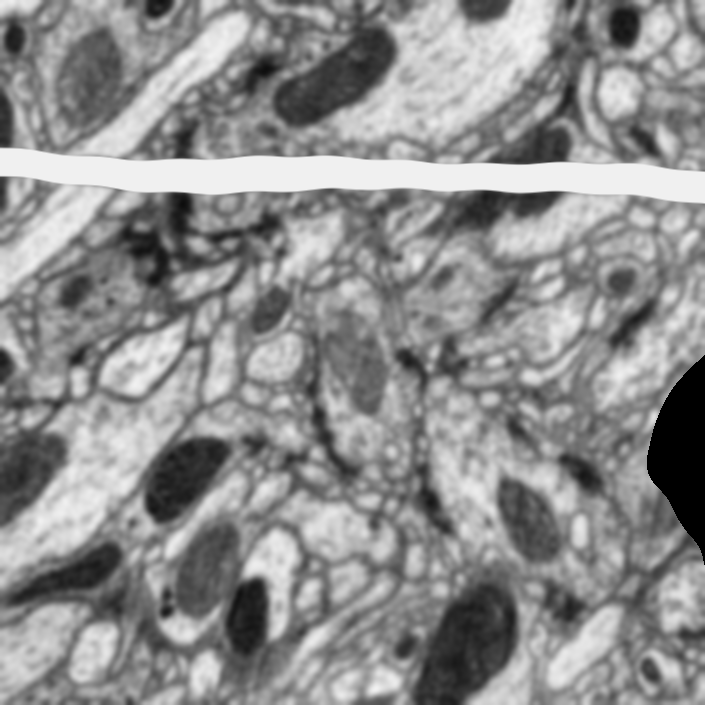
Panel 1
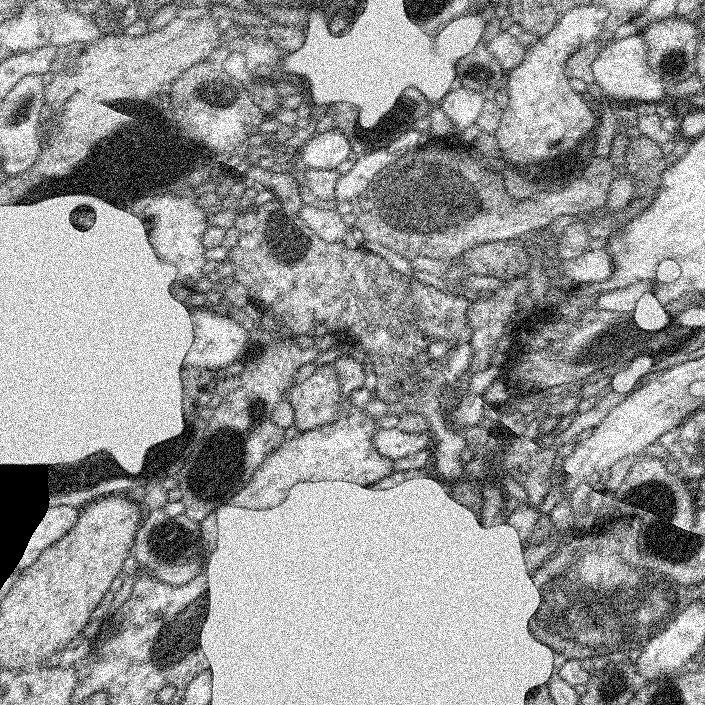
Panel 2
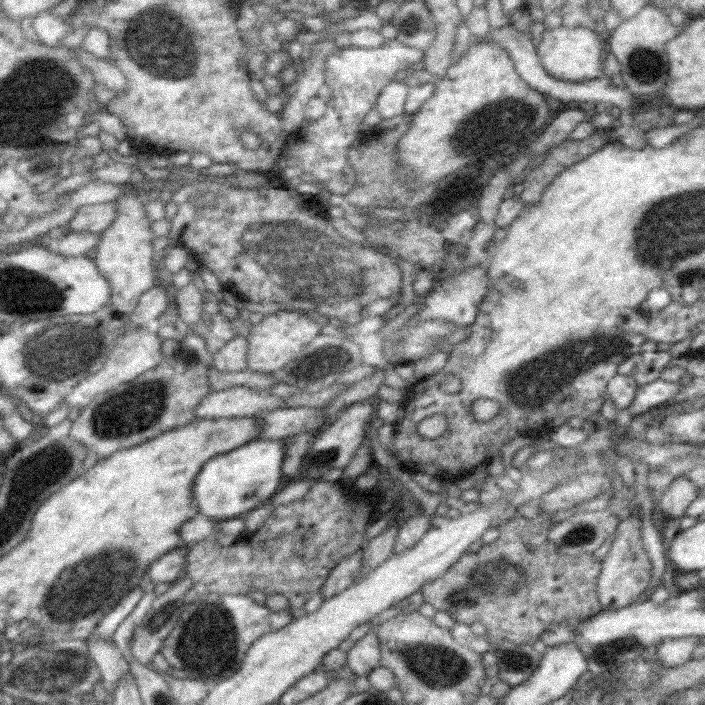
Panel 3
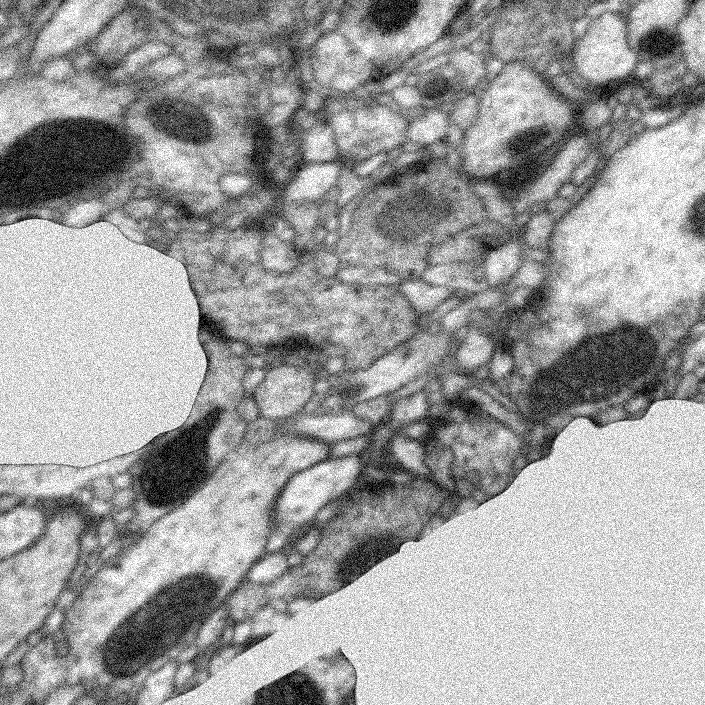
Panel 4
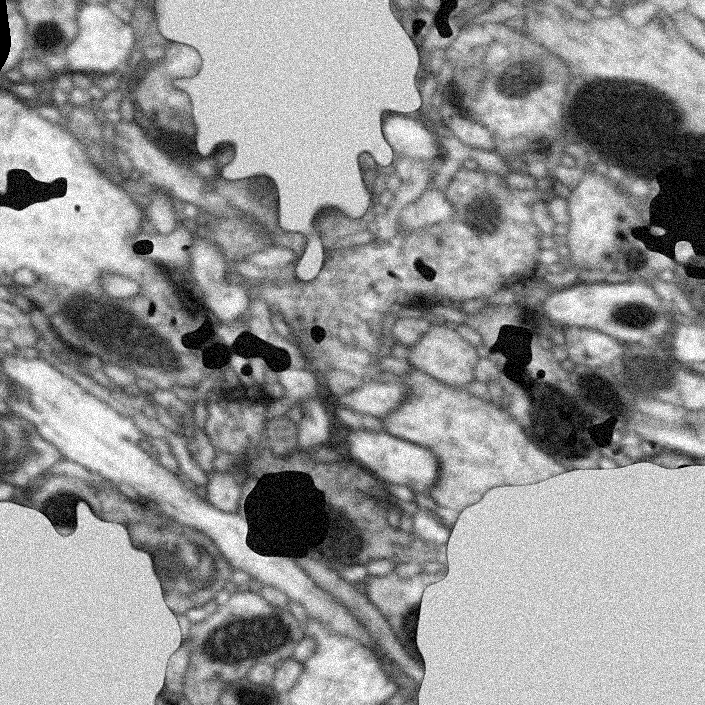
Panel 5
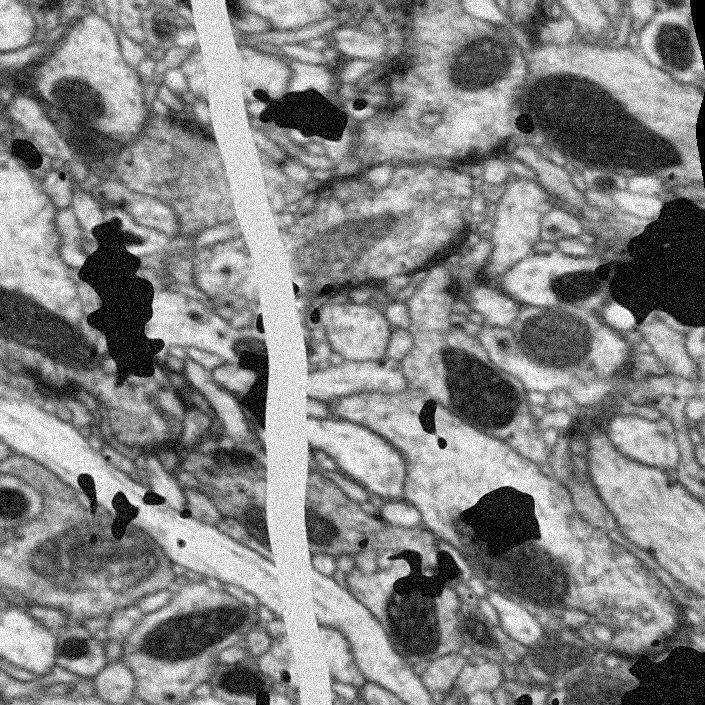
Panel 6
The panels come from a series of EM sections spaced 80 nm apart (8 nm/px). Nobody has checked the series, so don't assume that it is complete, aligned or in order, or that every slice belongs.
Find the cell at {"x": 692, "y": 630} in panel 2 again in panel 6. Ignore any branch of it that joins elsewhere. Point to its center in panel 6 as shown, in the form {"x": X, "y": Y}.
{"x": 14, "y": 635}

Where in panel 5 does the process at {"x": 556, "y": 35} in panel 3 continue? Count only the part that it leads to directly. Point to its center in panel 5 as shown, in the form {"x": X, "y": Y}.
{"x": 104, "y": 43}

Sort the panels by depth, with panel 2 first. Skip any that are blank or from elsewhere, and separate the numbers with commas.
2, 5, 4, 6, 1, 3

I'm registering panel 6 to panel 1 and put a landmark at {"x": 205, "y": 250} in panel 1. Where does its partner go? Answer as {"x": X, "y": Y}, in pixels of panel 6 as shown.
{"x": 202, "y": 420}

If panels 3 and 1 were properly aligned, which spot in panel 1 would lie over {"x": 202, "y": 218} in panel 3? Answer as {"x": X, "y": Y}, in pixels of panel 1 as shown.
{"x": 374, "y": 451}

